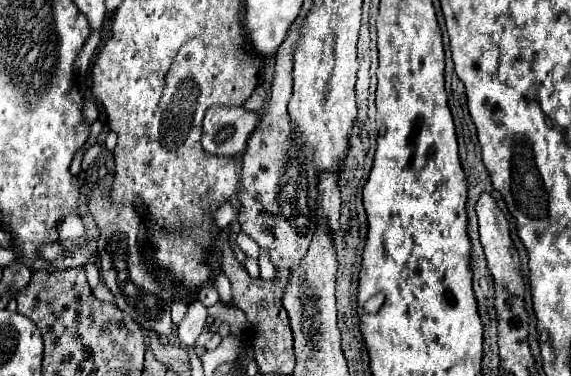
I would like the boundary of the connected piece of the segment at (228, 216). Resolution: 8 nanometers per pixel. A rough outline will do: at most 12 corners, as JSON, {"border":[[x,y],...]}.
{"border":[[228,201],[216,211],[220,229],[227,228],[237,215]]}

